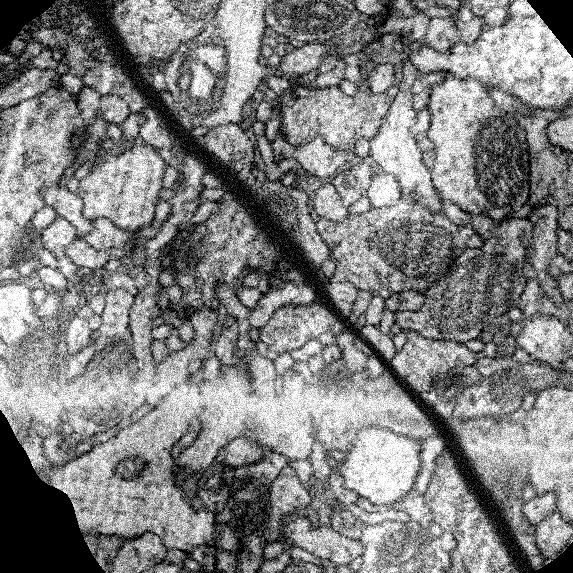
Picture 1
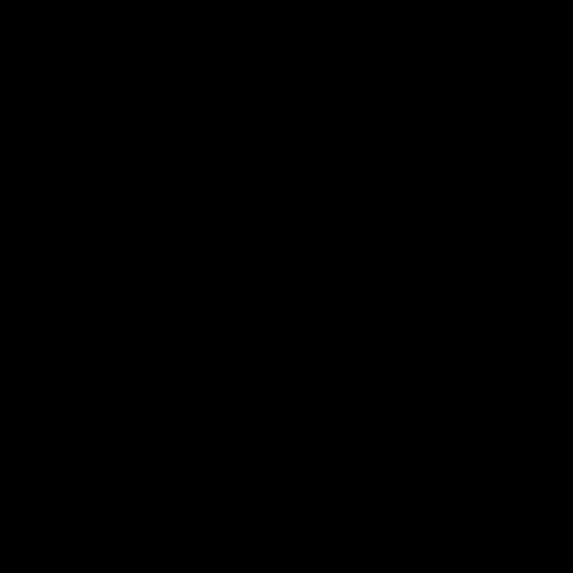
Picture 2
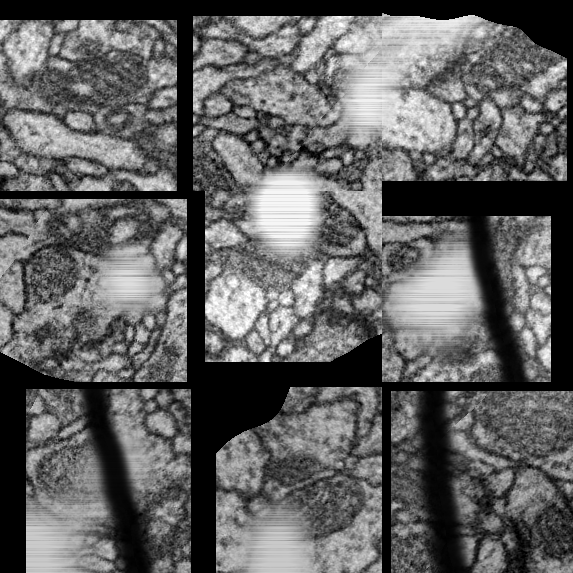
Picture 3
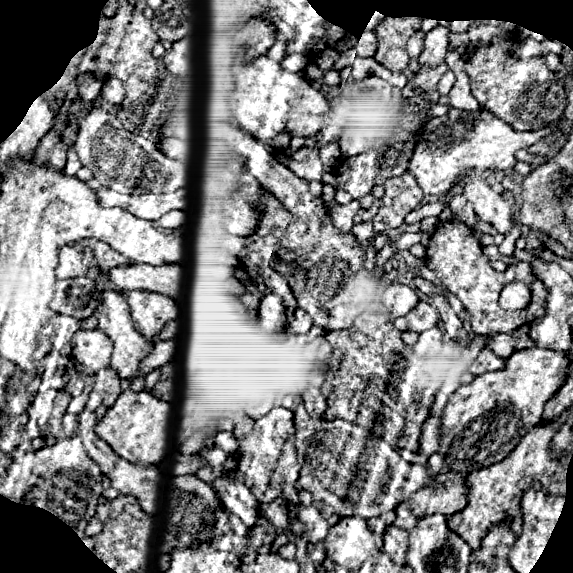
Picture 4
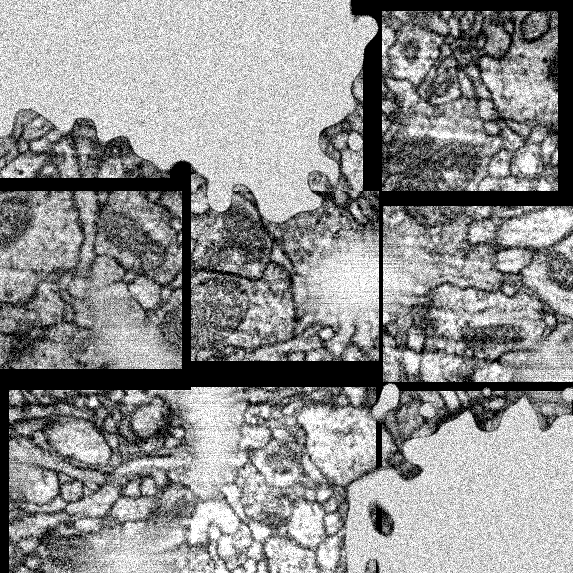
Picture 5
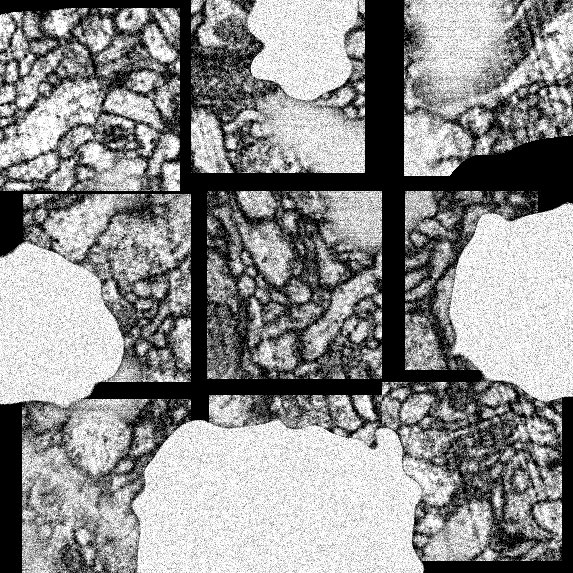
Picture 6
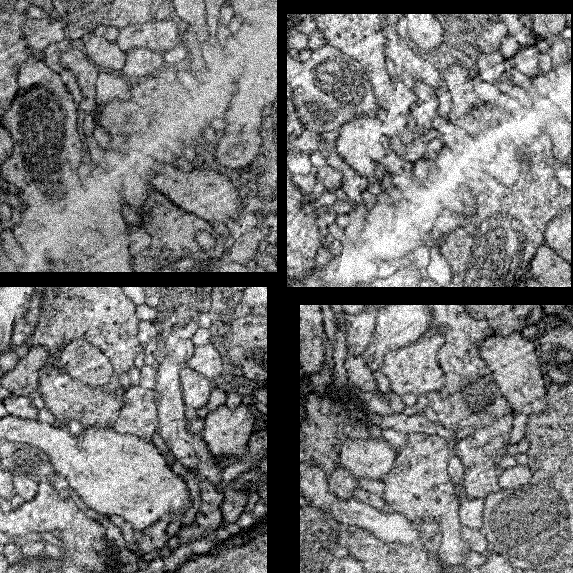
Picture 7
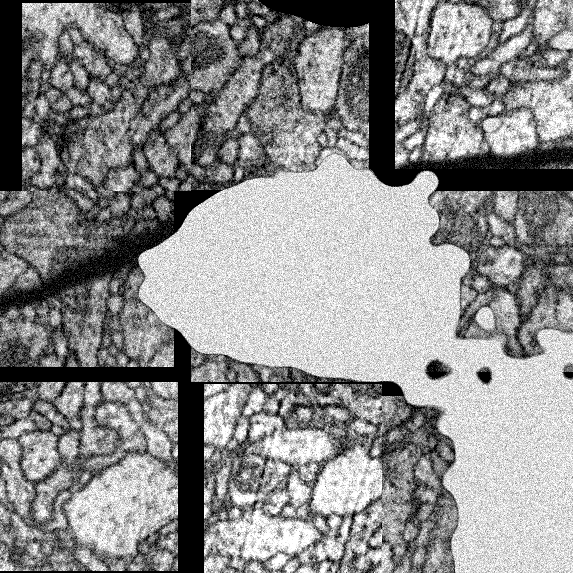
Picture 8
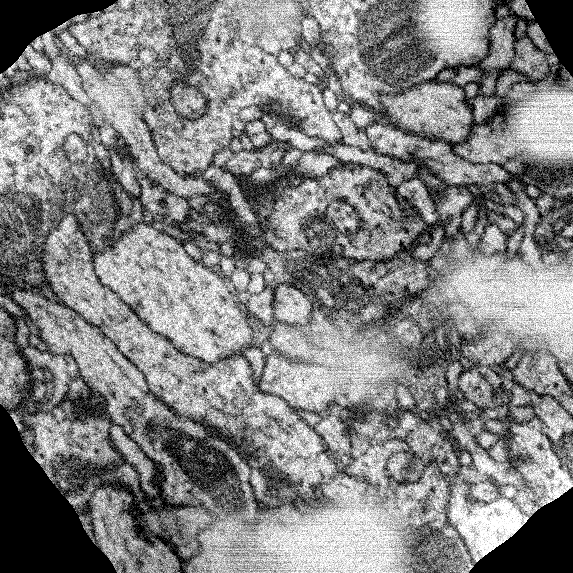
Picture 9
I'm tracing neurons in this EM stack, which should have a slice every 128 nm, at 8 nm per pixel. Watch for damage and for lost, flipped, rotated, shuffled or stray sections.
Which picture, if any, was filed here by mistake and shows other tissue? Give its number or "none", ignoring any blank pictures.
9

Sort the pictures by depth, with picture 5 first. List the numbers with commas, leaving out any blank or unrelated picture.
5, 3, 1, 4, 6, 7, 8

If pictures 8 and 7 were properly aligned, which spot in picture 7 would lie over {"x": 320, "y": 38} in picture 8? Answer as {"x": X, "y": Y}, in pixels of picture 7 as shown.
{"x": 530, "y": 349}

